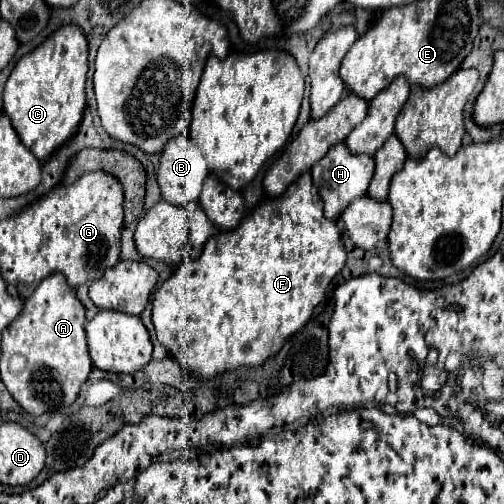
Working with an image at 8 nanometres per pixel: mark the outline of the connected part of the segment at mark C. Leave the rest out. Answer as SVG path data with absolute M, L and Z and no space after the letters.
M75 24L61 26L39 48L25 54L13 68L5 84L3 108L25 148L29 148L41 162L71 138L75 128L79 128L87 104L87 70L87 40Z

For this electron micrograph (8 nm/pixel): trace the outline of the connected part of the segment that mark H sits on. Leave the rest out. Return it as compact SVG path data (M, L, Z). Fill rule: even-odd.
M335 144L321 160L311 168L311 176L315 180L315 186L319 188L319 196L325 204L325 216L329 220L337 220L343 214L343 208L355 198L361 198L367 194L369 182L373 178L373 156L357 156L347 150L347 146Z

